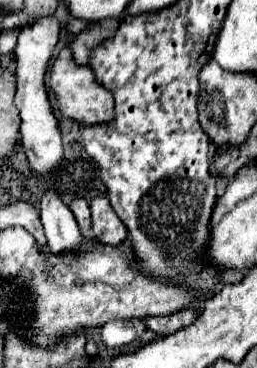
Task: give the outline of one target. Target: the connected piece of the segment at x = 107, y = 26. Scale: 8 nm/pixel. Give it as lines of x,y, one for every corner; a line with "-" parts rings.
103,19
91,27
87,27
85,31
81,31
73,43
71,43
71,51
73,51
73,59
79,65
87,65
89,63
89,55
95,47
99,47
99,43
111,39
117,31
119,23
117,19

